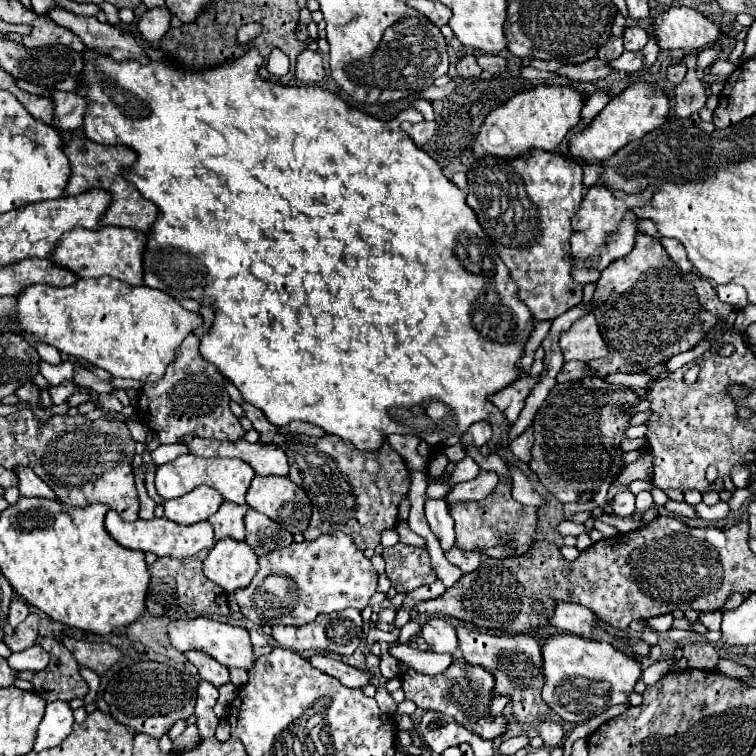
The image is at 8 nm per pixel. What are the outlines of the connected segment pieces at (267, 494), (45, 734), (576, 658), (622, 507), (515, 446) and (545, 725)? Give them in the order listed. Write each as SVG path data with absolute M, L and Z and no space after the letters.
M254 476L246 504L276 520L290 534L302 534L310 522L310 500L292 480L280 476Z
M52 702L46 706L46 714L38 726L38 736L34 742L34 752L58 746L64 738L70 736L74 724L72 708L68 702Z
M556 634L548 636L542 646L542 658L544 658L544 676L546 684L542 688L542 698L548 702L548 706L562 718L574 724L586 724L588 720L596 718L604 710L626 704L628 696L634 692L634 684L642 676L642 664L620 650L616 650L610 642L602 640L584 640L582 636L568 636L568 634Z
M626 490L626 492L622 492L622 494L616 494L616 496L614 496L614 512L612 512L612 514L622 516L622 518L632 516L634 510L636 510L634 498L636 498L636 496L634 496L630 490Z
M532 426L526 428L518 438L514 438L514 440L510 442L510 450L512 450L512 454L516 456L516 460L520 460L520 462L528 462L528 460L530 460L532 442L534 442Z
M540 722L540 724L538 724L538 734L542 736L546 750L552 750L552 748L560 746L562 740L564 740L562 726L556 724L556 722Z

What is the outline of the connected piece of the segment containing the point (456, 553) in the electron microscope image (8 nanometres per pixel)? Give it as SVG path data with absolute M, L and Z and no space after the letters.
M452 546L452 548L446 552L448 562L456 564L462 572L472 572L472 570L476 570L478 564L480 564L480 556L482 556L480 552L464 552L464 550L460 550L458 546Z

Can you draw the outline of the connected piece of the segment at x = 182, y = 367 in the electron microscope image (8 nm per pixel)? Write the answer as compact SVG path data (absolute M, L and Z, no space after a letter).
M188 336L180 346L180 356L164 374L164 380L156 384L144 384L138 398L138 418L152 428L162 444L182 442L186 436L200 436L210 440L240 440L244 428L238 418L230 412L230 396L224 390L222 374L210 362L206 362L200 352L200 338Z

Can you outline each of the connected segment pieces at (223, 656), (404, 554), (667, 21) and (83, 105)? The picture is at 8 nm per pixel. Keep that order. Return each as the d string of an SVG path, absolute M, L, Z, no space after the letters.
M200 616L200 618L194 618L194 620L178 620L178 622L168 624L168 634L170 634L172 646L180 652L188 652L188 650L206 652L226 668L252 670L256 666L254 648L252 648L252 642L250 642L250 636L248 636L246 628L214 622L210 618Z
M396 544L384 548L382 558L386 562L386 576L396 592L408 594L436 580L436 574L430 566L430 554L426 548Z
M670 8L654 20L654 34L662 50L704 50L720 38L720 28L692 8Z
M54 92L52 102L56 104L56 124L60 132L74 132L84 122L84 112L88 110L88 98L76 92Z

